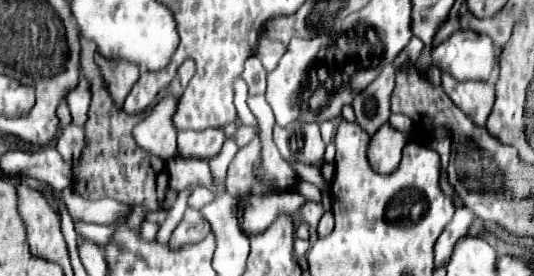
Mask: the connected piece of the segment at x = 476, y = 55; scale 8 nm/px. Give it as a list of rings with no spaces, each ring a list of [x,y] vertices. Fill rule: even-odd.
[[[459,29],[445,43],[433,49],[433,65],[459,81],[489,81],[497,61],[493,41],[477,31]]]

